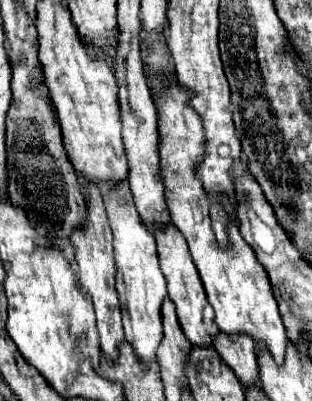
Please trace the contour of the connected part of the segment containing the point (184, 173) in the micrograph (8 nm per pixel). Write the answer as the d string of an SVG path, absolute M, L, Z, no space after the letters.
M141 31L141 49L151 95L157 107L159 177L165 187L165 201L171 221L187 239L189 253L205 285L207 299L215 309L215 323L223 333L247 333L253 341L267 345L277 365L281 365L287 347L287 333L269 285L269 277L257 261L253 249L239 235L237 225L229 225L229 249L221 249L221 245L217 245L209 217L209 197L205 197L205 189L201 189L201 181L197 181L197 173L193 173L193 169L197 169L197 161L201 161L201 141L205 141L205 133L201 133L201 117L189 109L189 97L193 97L193 93L185 93L185 89L177 85L177 77L173 77L171 53L163 33Z

